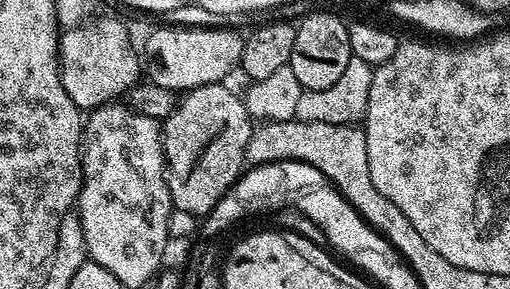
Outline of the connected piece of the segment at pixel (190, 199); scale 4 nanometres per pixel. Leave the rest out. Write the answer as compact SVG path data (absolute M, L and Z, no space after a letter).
M228 84L204 85L188 90L178 100L171 115L161 125L161 146L165 152L165 167L169 182L169 194L173 208L187 211L193 217L203 219L223 199L223 195L246 168L245 152L255 128L255 121L248 113L248 107L240 96L228 89Z

